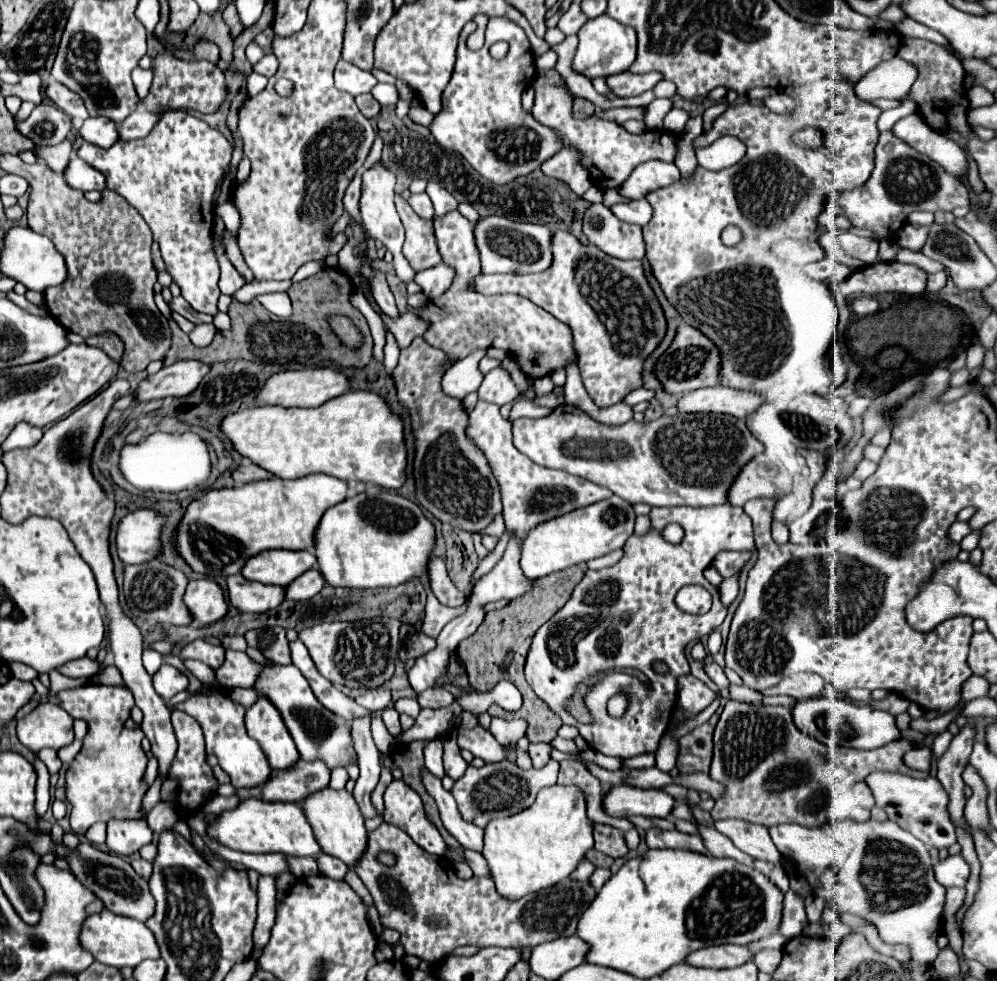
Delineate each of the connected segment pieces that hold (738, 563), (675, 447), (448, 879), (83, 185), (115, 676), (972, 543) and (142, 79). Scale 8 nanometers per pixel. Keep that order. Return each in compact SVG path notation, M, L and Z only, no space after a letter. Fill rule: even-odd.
M722 551L716 555L712 564L720 572L722 578L730 578L734 572L738 572L752 556L748 551Z
M563 404L556 406L552 414L540 420L518 418L512 424L512 430L514 446L536 464L560 468L568 474L602 484L630 504L644 502L650 506L704 508L726 504L726 492L730 490L734 476L738 476L738 470L742 470L742 466L746 466L754 456L764 452L762 442L750 434L744 420L726 414L676 414L660 416L652 422L630 420L620 426L606 426L592 420L584 410Z
M386 822L368 834L366 852L358 860L358 866L354 866L354 872L372 894L380 922L400 932L406 954L426 962L438 962L444 954L466 944L478 948L534 948L548 940L572 936L582 912L596 898L596 890L590 882L566 878L552 888L528 894L520 900L506 900L498 896L492 878L474 876L470 880L460 880L448 858L422 852L410 836ZM380 852L398 852L396 866L386 868L378 864L376 854Z
M72 154L72 160L66 168L66 174L64 174L66 182L76 188L76 190L104 190L106 188L106 178L102 176L102 172L94 170L90 164L82 162L76 154Z
M108 666L103 673L92 678L89 682L90 684L103 684L108 686L123 686L126 687L121 673L114 666Z
M974 530L969 535L967 535L960 543L961 550L971 552L978 547L979 540L981 536L980 530Z
M136 68L132 72L132 80L134 80L134 86L136 86L136 92L140 98L146 96L150 84L152 84L152 70L142 70L142 68Z

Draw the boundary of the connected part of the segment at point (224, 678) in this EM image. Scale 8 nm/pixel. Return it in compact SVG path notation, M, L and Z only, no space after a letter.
M226 652L226 662L216 670L216 680L226 688L252 688L260 670L262 664L252 662L246 652Z

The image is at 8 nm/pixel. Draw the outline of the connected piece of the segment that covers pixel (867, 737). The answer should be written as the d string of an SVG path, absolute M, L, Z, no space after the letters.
M810 698L800 700L792 708L792 718L798 730L814 736L818 742L834 748L834 746L850 746L850 748L880 748L888 742L900 738L900 730L896 728L896 718L884 710L876 710L868 704L856 706L844 702L844 698Z

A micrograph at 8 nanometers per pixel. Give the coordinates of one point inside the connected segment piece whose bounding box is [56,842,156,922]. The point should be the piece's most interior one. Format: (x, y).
(111, 878)

